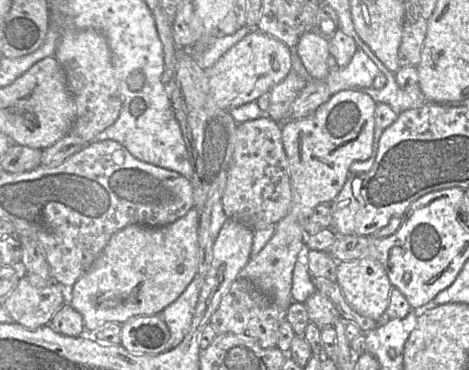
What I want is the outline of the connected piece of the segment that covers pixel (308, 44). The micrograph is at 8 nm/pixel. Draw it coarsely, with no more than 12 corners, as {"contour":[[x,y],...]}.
{"contour":[[310,31],[295,50],[310,76],[330,71],[329,40]]}

